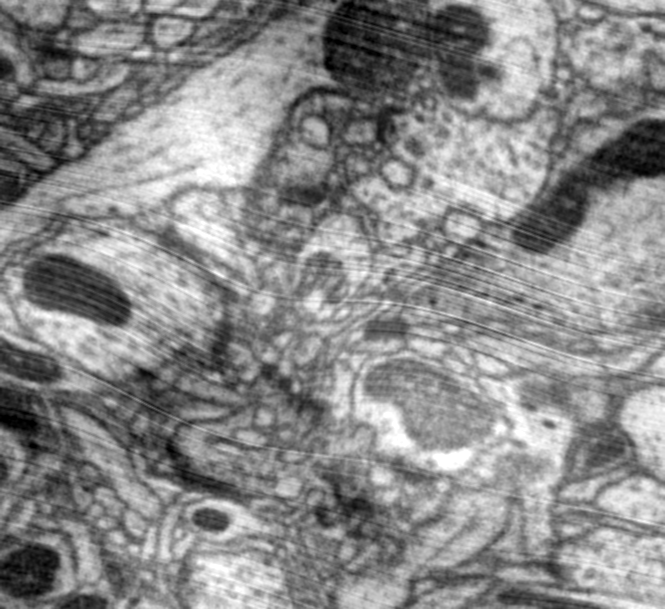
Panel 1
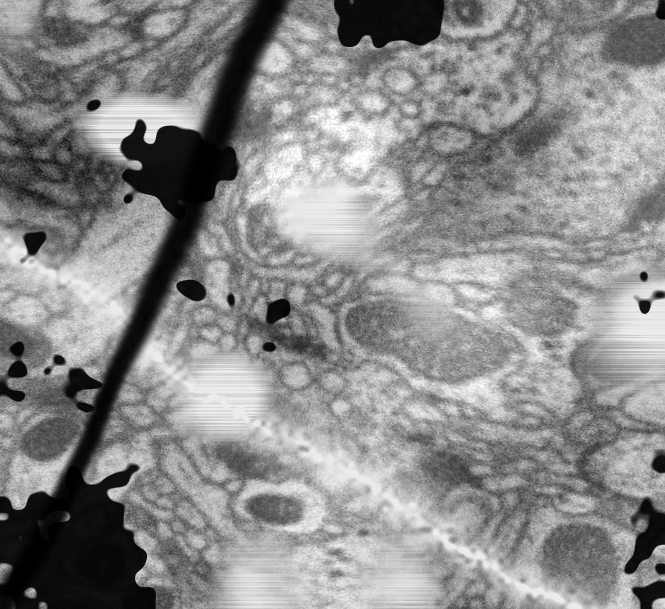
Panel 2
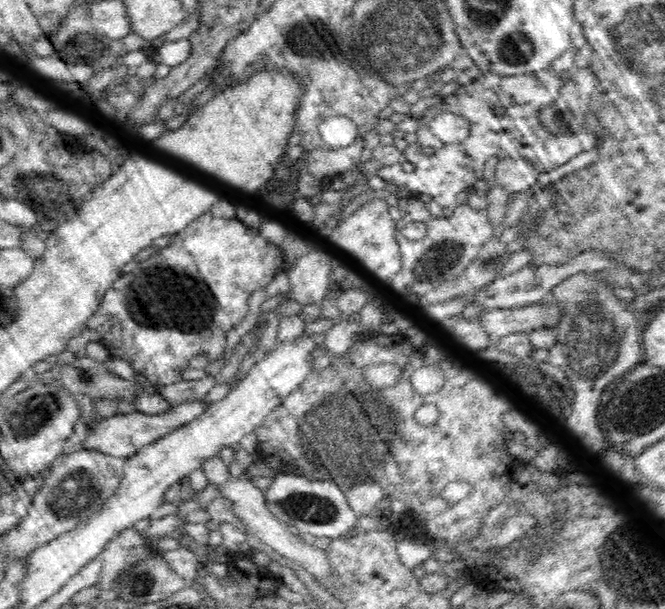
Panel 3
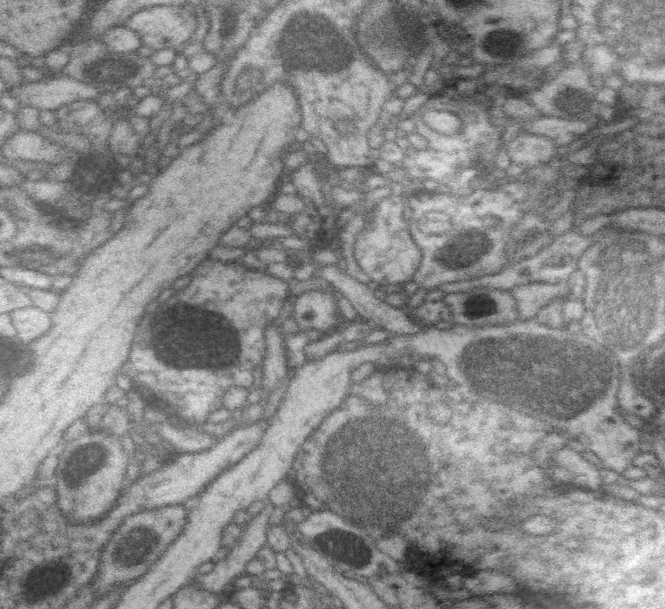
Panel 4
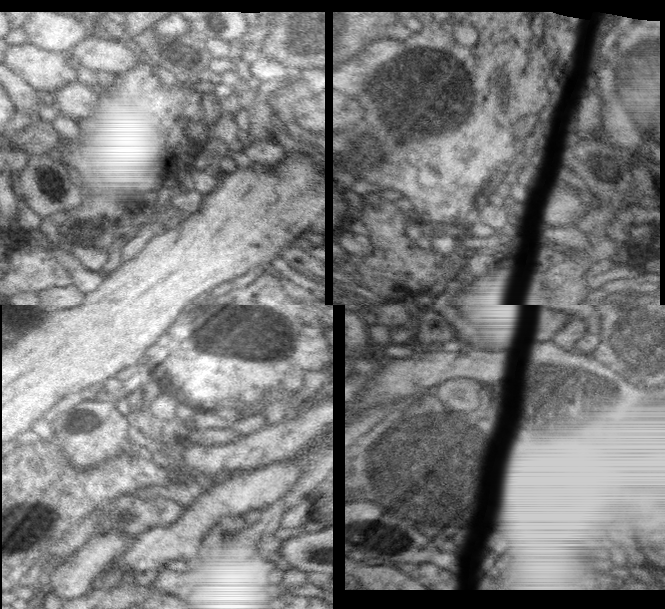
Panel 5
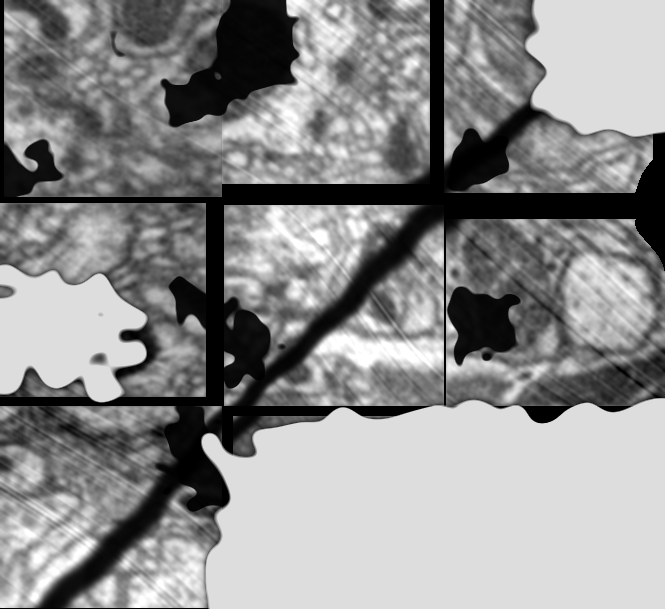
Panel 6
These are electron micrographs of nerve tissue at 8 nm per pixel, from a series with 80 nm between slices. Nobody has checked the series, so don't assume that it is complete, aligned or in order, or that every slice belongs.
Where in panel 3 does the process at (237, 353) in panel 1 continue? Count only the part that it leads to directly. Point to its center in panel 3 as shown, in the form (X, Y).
(310, 276)

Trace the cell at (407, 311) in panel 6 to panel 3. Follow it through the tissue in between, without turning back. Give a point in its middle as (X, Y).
(499, 322)

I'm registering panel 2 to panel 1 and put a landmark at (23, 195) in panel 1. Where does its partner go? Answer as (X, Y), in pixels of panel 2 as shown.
(85, 254)

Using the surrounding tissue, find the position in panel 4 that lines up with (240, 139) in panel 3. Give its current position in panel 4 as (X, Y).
(263, 136)

